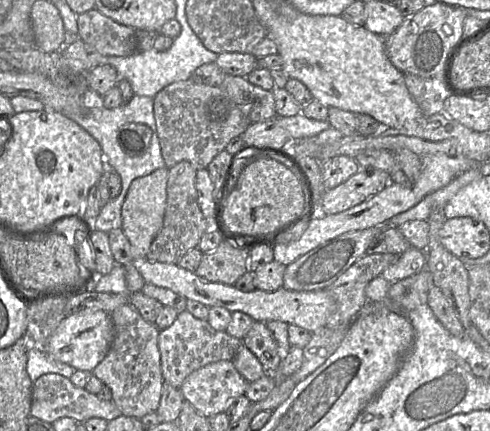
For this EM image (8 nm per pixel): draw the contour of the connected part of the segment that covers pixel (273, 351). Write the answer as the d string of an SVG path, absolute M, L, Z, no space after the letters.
M254 322L242 341L257 357L266 373L277 373L281 363L279 348L266 323Z

